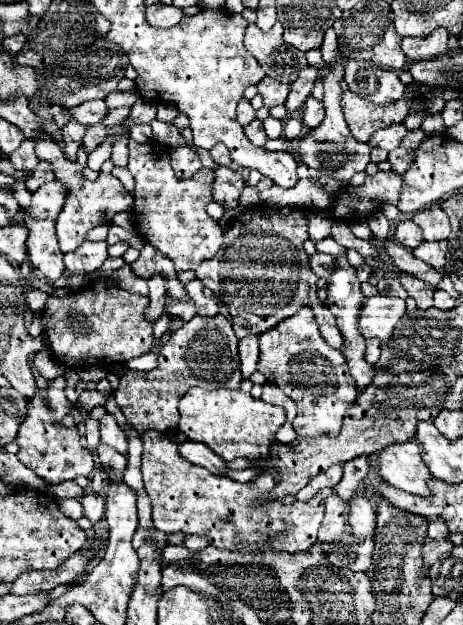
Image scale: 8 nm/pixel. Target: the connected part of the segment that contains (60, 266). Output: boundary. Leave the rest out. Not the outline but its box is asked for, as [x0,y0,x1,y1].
[26,217,64,281]

